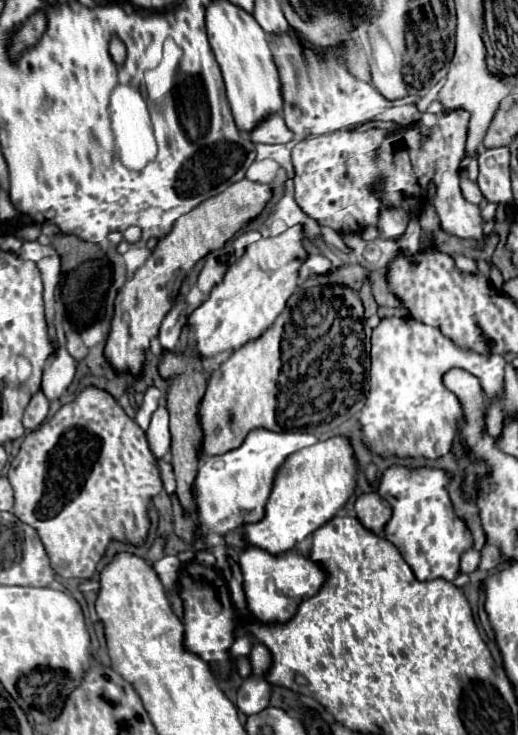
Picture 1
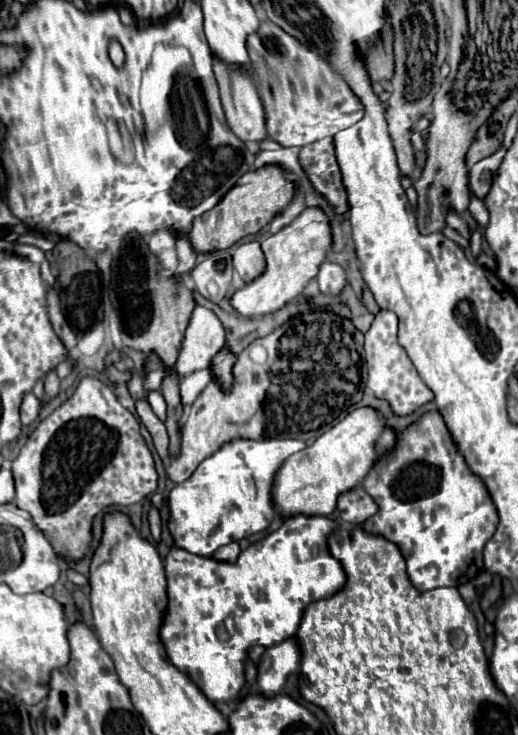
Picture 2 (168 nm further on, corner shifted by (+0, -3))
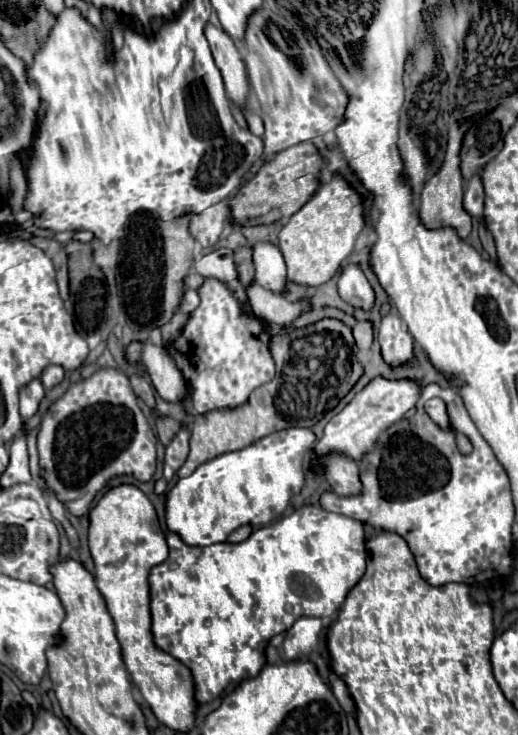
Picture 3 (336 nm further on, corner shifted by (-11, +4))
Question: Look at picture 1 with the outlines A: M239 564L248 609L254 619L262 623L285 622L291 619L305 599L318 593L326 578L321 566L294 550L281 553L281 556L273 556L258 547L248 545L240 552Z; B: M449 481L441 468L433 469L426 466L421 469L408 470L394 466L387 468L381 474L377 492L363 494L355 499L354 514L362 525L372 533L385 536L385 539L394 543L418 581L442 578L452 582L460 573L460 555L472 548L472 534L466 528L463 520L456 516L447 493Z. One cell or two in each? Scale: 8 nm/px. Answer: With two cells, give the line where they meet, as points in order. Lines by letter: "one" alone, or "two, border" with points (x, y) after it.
A: one
B: two, border (378, 491), (392, 509), (391, 516), (384, 525), (382, 535)

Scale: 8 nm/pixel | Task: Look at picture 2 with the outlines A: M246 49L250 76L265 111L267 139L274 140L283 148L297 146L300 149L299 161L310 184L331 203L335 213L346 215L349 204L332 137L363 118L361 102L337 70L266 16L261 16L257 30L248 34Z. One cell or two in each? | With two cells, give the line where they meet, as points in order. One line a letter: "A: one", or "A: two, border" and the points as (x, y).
A: two, border (331, 137), (322, 137), (299, 148)

